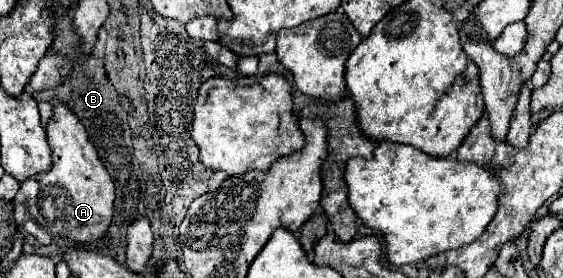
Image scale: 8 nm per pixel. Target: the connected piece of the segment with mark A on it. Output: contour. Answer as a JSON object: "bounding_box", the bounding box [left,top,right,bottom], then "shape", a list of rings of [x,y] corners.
{"bounding_box":[16,101,114,243],"shape":[[[62,101],[52,105],[52,117],[46,123],[46,135],[52,149],[52,167],[42,175],[34,175],[22,181],[16,203],[22,203],[30,217],[40,223],[40,229],[52,237],[64,237],[70,241],[92,243],[106,233],[112,221],[114,207],[114,183],[104,165],[100,163],[96,149],[88,141],[86,129],[78,115]]]}

